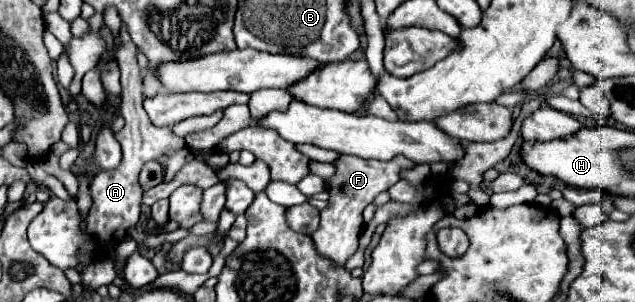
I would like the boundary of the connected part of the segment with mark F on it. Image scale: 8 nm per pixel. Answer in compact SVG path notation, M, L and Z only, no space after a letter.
M341 156L341 160L335 162L337 164L337 174L327 178L325 180L325 190L329 192L329 206L321 212L321 224L319 228L311 234L313 242L315 242L315 248L321 256L329 258L335 266L341 266L347 262L349 256L355 254L355 250L359 248L359 234L361 234L361 228L363 228L363 210L369 202L373 202L377 198L379 192L391 188L397 180L399 180L399 172L403 168L411 168L415 164L411 164L409 160L391 160L391 162L371 162L371 160L363 160L363 158L355 158L355 156Z

